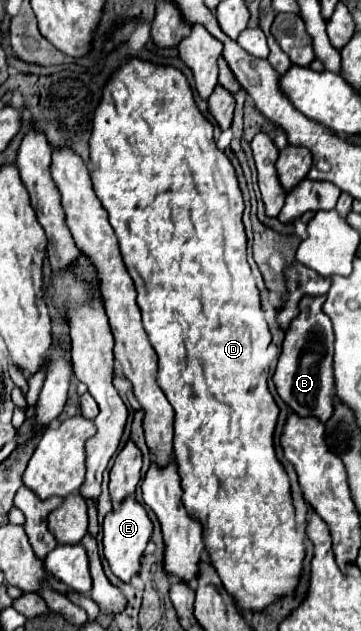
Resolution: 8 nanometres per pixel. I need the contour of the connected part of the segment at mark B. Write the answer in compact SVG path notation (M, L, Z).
M305 296L299 304L301 312L291 322L285 334L283 350L273 374L273 382L281 400L297 416L313 416L323 424L333 414L333 378L331 378L331 354L333 354L333 326L329 316L323 312L325 296L309 298Z

